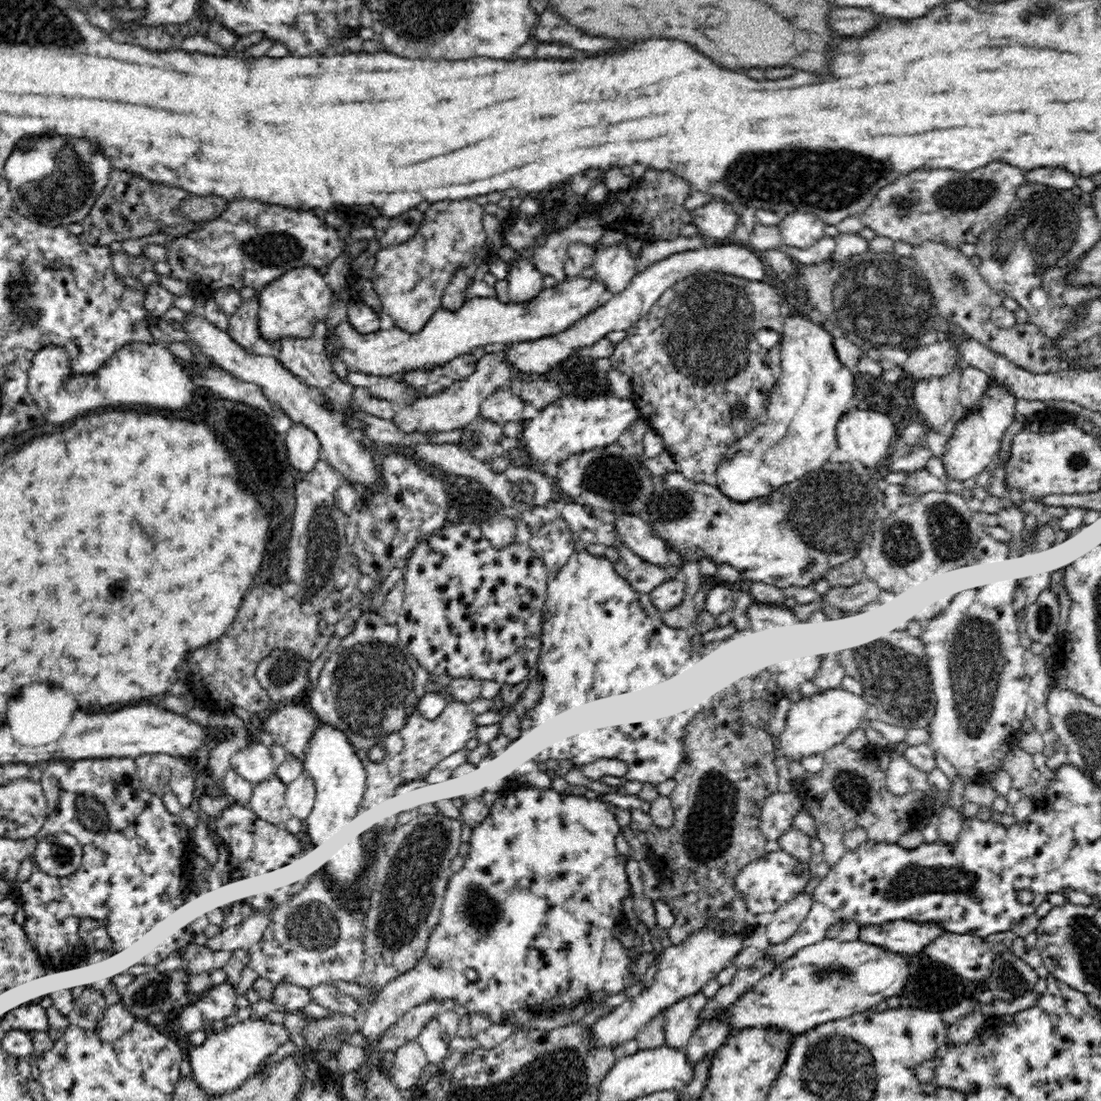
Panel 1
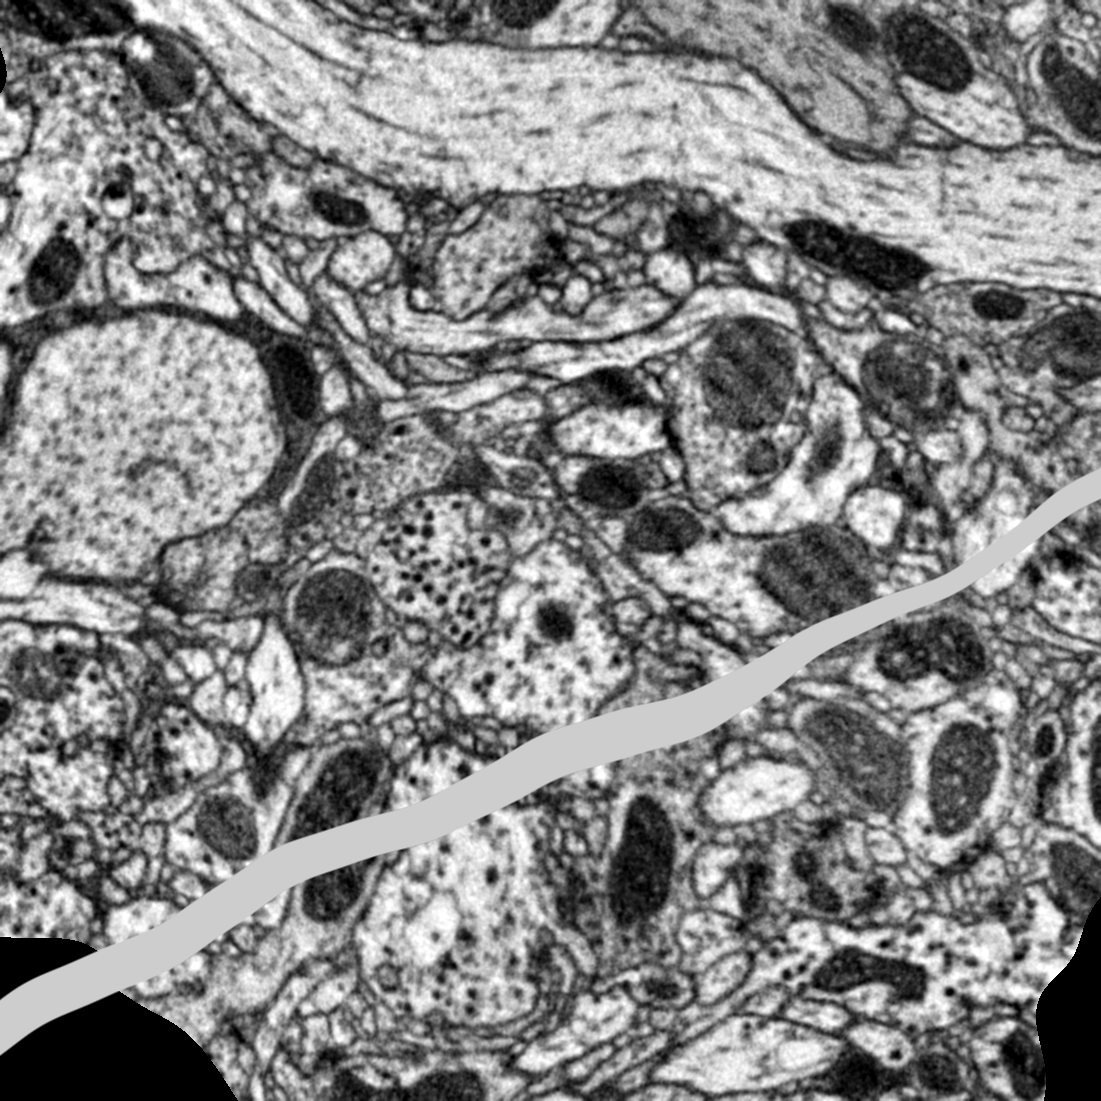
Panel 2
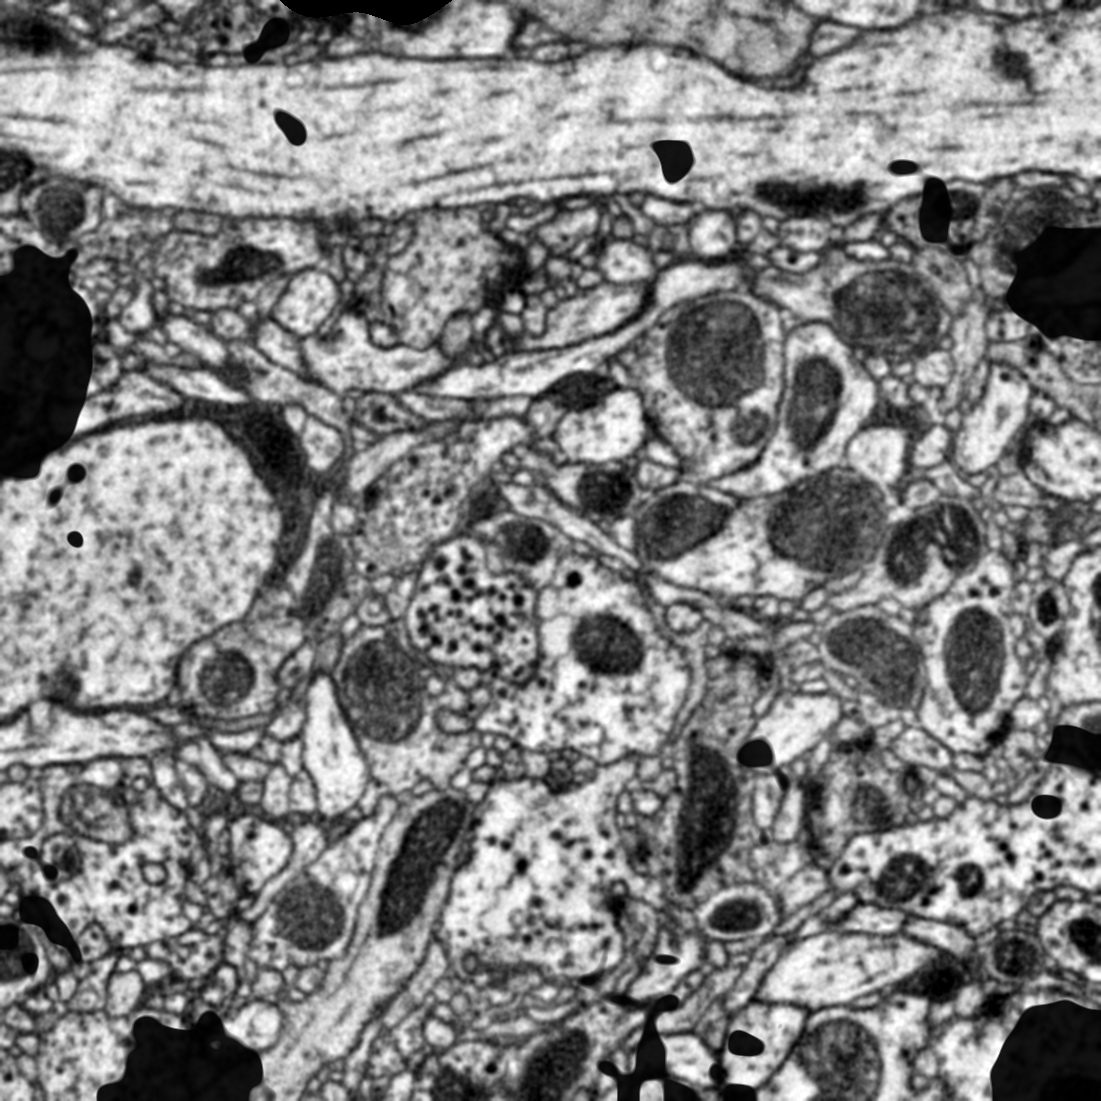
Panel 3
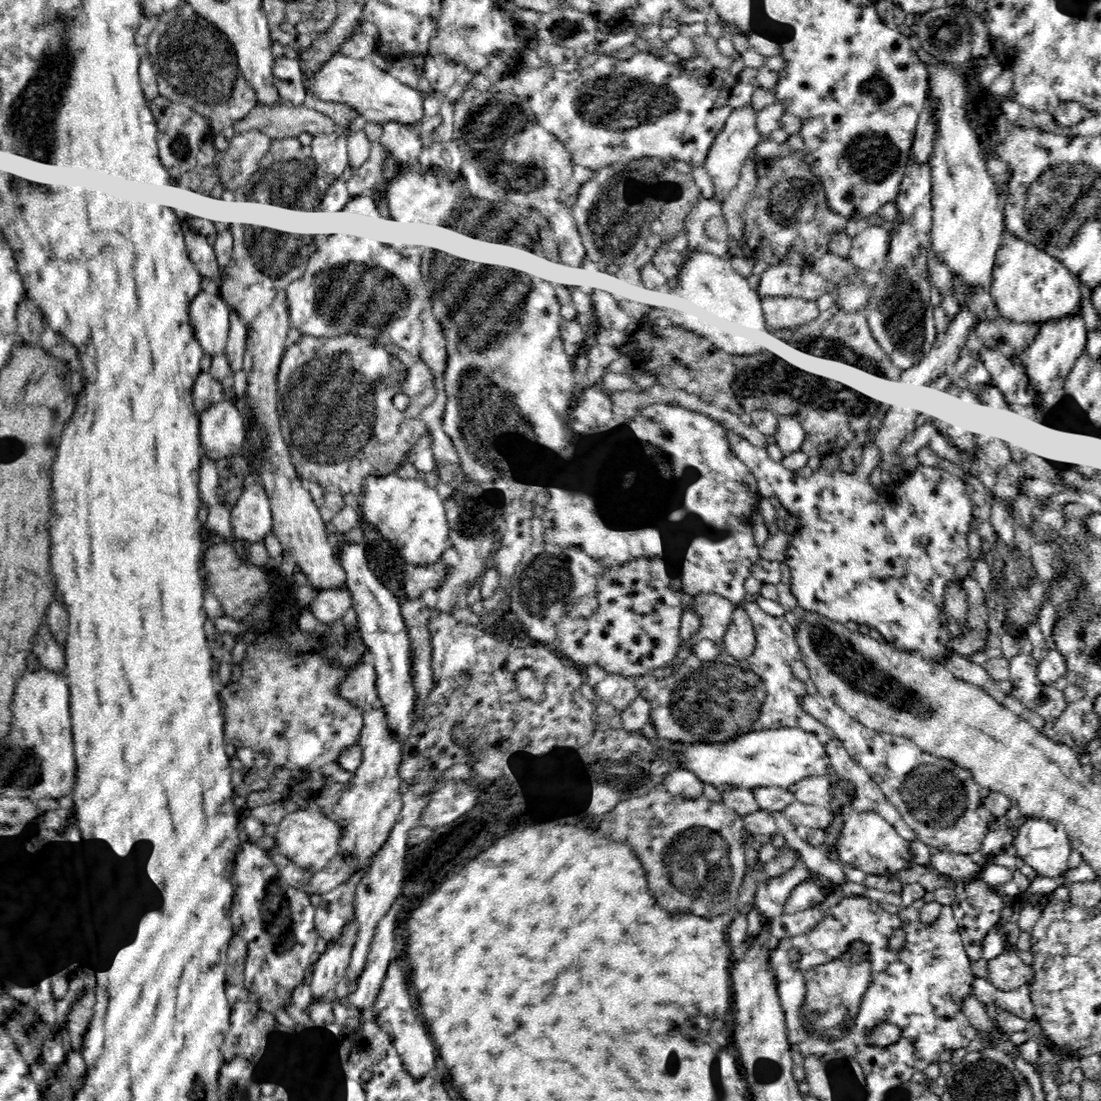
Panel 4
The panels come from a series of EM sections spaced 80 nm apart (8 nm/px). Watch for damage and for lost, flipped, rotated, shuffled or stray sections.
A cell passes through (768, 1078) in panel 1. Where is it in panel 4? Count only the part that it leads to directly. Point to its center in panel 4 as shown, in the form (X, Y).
(1028, 284)

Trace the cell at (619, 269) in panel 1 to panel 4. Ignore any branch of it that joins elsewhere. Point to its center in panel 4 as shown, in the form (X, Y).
(252, 519)

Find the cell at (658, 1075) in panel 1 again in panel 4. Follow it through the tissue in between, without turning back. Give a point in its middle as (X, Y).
(1050, 359)

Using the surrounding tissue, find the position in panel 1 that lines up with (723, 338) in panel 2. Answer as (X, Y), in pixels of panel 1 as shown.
(676, 303)

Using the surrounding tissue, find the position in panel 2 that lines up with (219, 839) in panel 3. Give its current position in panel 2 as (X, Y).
(151, 724)

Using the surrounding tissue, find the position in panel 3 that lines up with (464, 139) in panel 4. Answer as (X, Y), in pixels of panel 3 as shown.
(943, 505)

